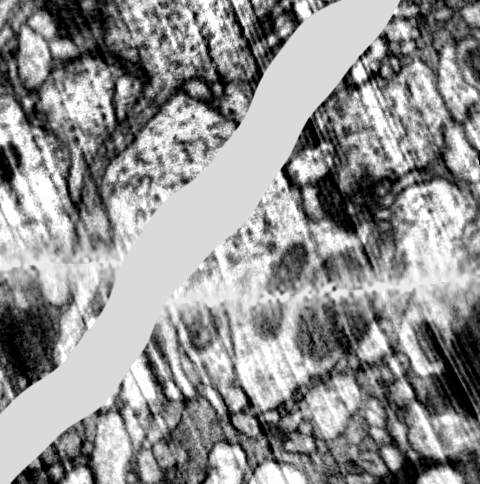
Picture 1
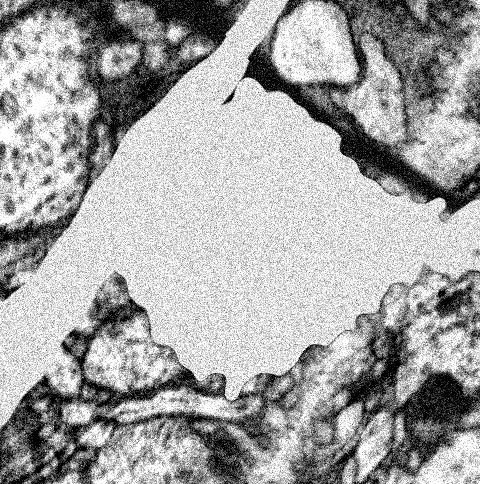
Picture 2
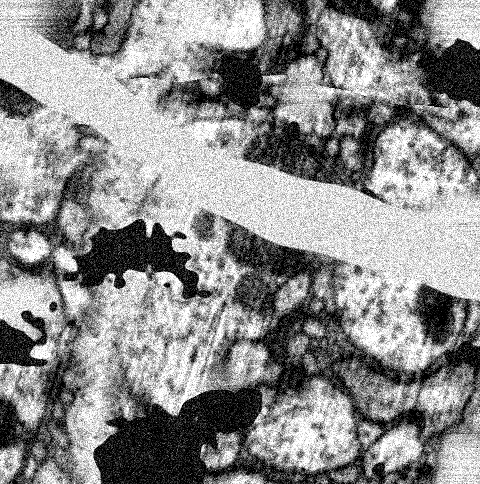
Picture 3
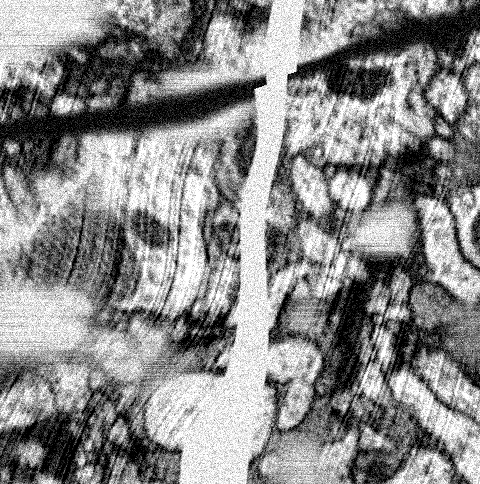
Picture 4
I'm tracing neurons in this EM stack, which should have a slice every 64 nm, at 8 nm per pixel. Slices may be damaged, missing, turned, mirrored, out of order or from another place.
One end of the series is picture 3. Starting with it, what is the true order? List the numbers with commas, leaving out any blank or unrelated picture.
3, 2, 4, 1

